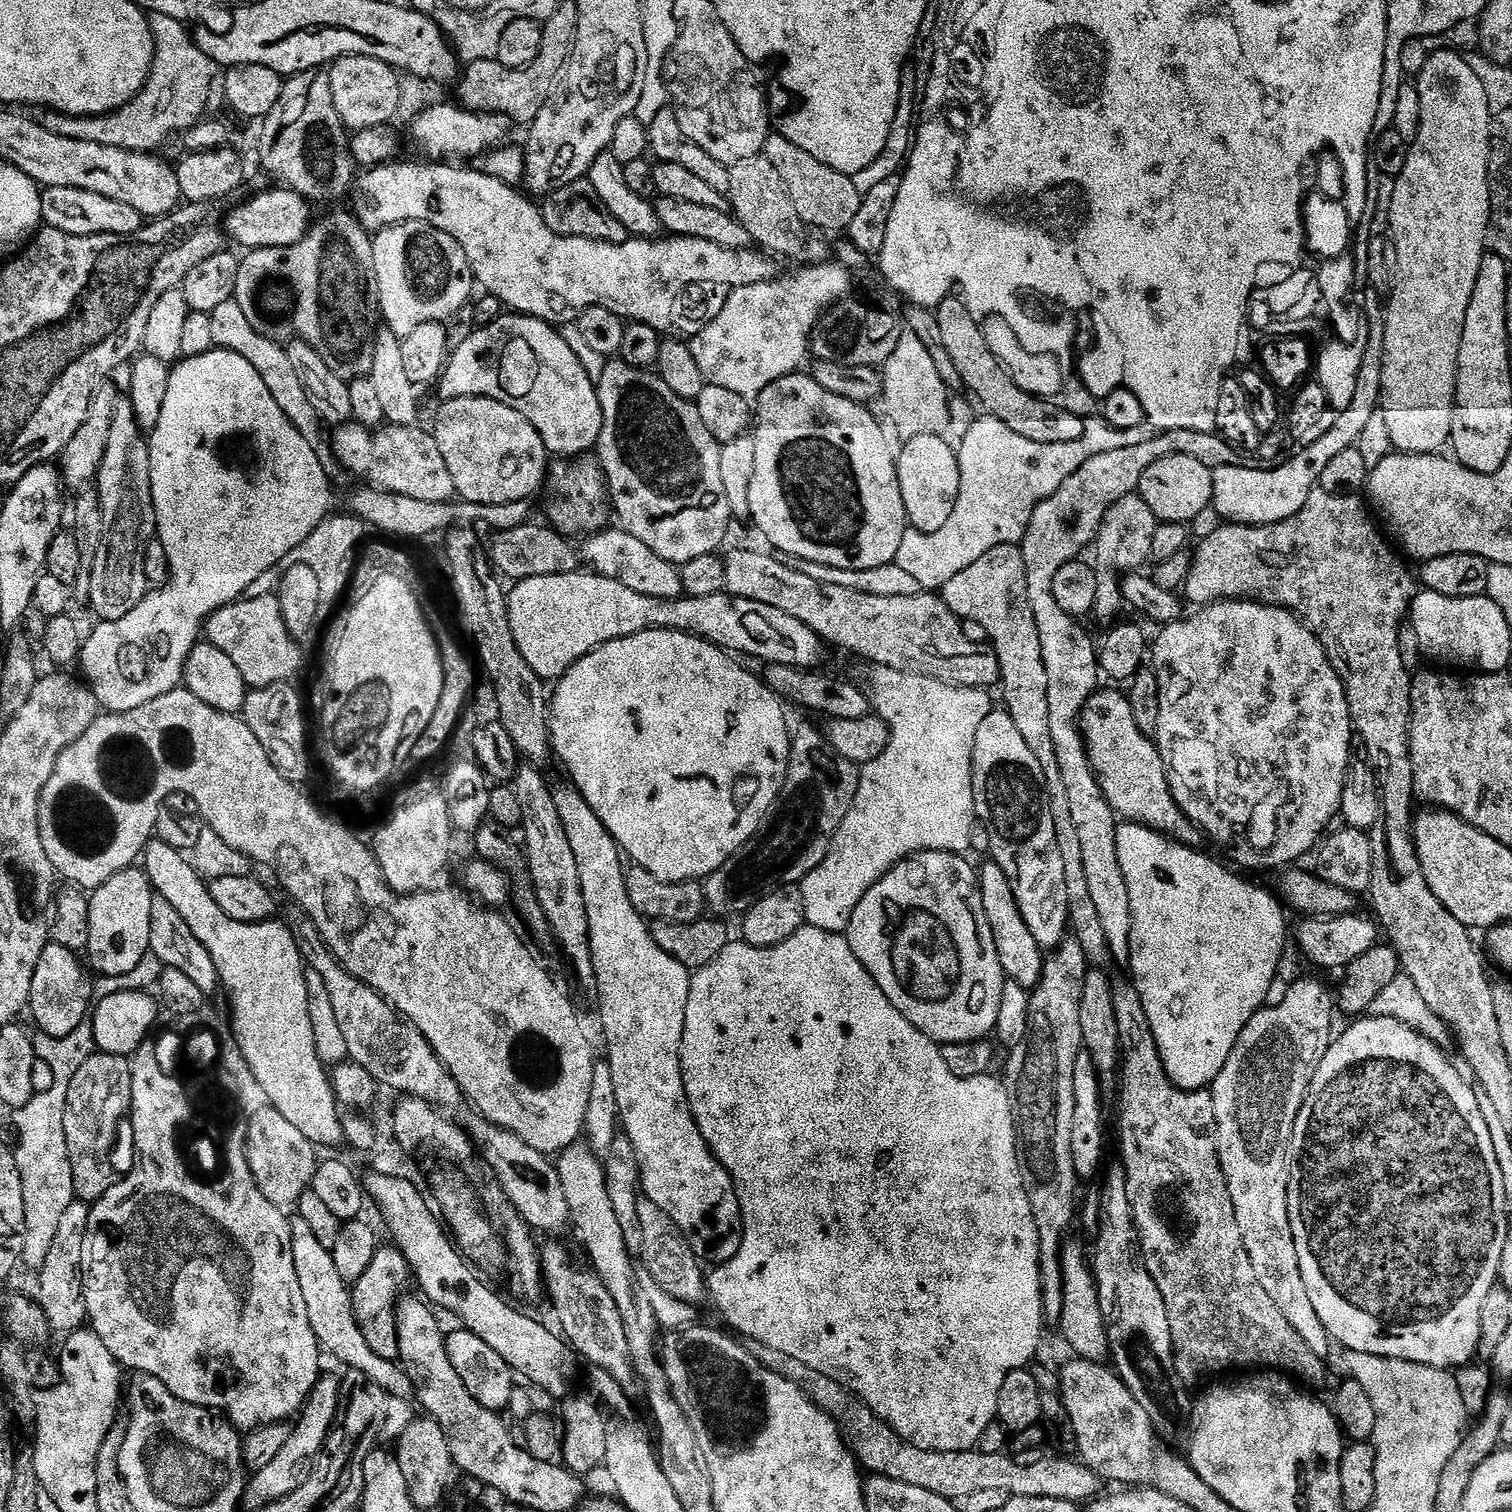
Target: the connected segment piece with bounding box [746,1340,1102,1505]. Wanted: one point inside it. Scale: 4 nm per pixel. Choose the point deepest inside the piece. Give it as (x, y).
(879, 1450)

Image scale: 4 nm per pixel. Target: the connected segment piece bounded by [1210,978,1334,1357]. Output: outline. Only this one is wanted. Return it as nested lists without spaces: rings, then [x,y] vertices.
[[[1293,979],[1286,998],[1282,998],[1282,1002],[1278,1006],[1273,1008],[1265,1006],[1260,1011],[1254,1013],[1250,1018],[1250,1022],[1246,1022],[1246,1026],[1242,1030],[1234,1050],[1230,1050],[1230,1058],[1226,1058],[1226,1066],[1222,1066],[1218,1078],[1210,1085],[1210,1091],[1214,1098],[1216,1144],[1220,1147],[1220,1165],[1228,1183],[1230,1198],[1234,1202],[1234,1214],[1238,1218],[1238,1230],[1242,1230],[1242,1242],[1246,1242],[1246,1250],[1250,1254],[1250,1262],[1254,1262],[1254,1274],[1258,1274],[1258,1282],[1262,1282],[1262,1290],[1266,1290],[1266,1294],[1270,1294],[1274,1306],[1278,1306],[1278,1310],[1282,1310],[1283,1316],[1286,1317],[1286,1322],[1290,1322],[1290,1326],[1294,1326],[1294,1330],[1298,1330],[1298,1335],[1302,1337],[1302,1342],[1306,1342],[1306,1346],[1310,1346],[1310,1350],[1314,1350],[1314,1354],[1323,1357],[1329,1355],[1328,1344],[1330,1345],[1330,1337],[1326,1326],[1322,1326],[1322,1318],[1318,1318],[1318,1314],[1314,1314],[1314,1302],[1310,1302],[1310,1293],[1306,1291],[1306,1282],[1302,1282],[1302,1270],[1298,1266],[1298,1250],[1294,1246],[1294,1234],[1292,1233],[1290,1218],[1288,1217],[1288,1177],[1290,1175],[1290,1153],[1292,1151],[1294,1126],[1298,1122],[1298,1114],[1302,1110],[1304,1099],[1308,1097],[1312,1079],[1316,1077],[1318,1066],[1334,1039],[1334,1031],[1332,1032],[1332,1008],[1334,1012],[1333,993],[1332,996],[1328,993],[1328,988],[1322,981]]]

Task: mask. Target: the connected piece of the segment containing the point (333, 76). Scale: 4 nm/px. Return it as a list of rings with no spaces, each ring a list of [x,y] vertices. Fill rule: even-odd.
[[[342,56],[333,60],[327,69],[330,90],[334,90],[334,110],[342,118],[345,128],[359,130],[383,124],[391,125],[399,110],[399,86],[401,73],[378,58]]]

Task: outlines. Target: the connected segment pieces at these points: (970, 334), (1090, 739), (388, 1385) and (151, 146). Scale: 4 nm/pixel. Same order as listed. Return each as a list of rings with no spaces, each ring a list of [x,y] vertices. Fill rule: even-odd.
[[[949,295],[948,299],[937,304],[934,313],[938,320],[939,332],[942,333],[942,343],[954,362],[955,369],[961,374],[964,387],[976,395],[975,403],[987,415],[998,418],[998,422],[1006,422],[1014,434],[1022,434],[1022,438],[1030,438],[1030,442],[1043,444],[1065,444],[1082,438],[1084,421],[1077,414],[1070,414],[1052,398],[1031,396],[1013,382],[1012,375],[1004,369],[1000,359],[990,350],[984,337],[981,321],[964,305],[959,295]]]
[[[1123,691],[1093,692],[1080,713],[1080,731],[1084,734],[1088,757],[1100,780],[1104,796],[1117,817],[1154,828],[1182,844],[1196,846],[1201,843],[1199,827],[1172,802],[1172,791],[1168,785],[1169,771],[1164,766],[1164,759],[1155,743],[1138,730],[1138,722],[1134,722],[1134,710],[1130,710],[1130,702]]]
[[[299,1216],[289,1217],[291,1222],[291,1250],[294,1257],[294,1268],[298,1282],[301,1283],[302,1296],[306,1303],[311,1329],[321,1349],[328,1351],[349,1371],[366,1375],[366,1378],[380,1386],[391,1399],[406,1400],[415,1397],[415,1384],[411,1375],[397,1362],[382,1358],[371,1350],[366,1338],[358,1328],[357,1319],[353,1314],[353,1300],[347,1285],[334,1264],[331,1249],[319,1245],[318,1238],[311,1233],[311,1227]]]
[[[151,13],[148,17],[150,30],[154,34],[156,53],[152,63],[152,73],[139,94],[126,106],[107,116],[63,116],[61,112],[49,111],[48,117],[43,117],[45,128],[54,134],[62,134],[62,138],[74,138],[82,142],[96,142],[102,146],[114,146],[131,152],[155,153],[172,135],[183,134],[205,119],[204,111],[208,108],[208,99],[212,96],[212,83],[216,80],[218,66],[196,44],[195,35],[190,31],[189,25],[178,18],[170,18],[170,14]]]

